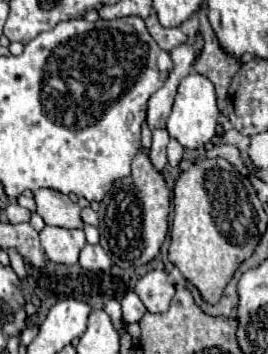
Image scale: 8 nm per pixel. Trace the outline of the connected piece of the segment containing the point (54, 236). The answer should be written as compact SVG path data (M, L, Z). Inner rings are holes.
M45 227L39 237L47 259L63 265L75 265L79 259L79 251L85 245L85 235L81 229Z

